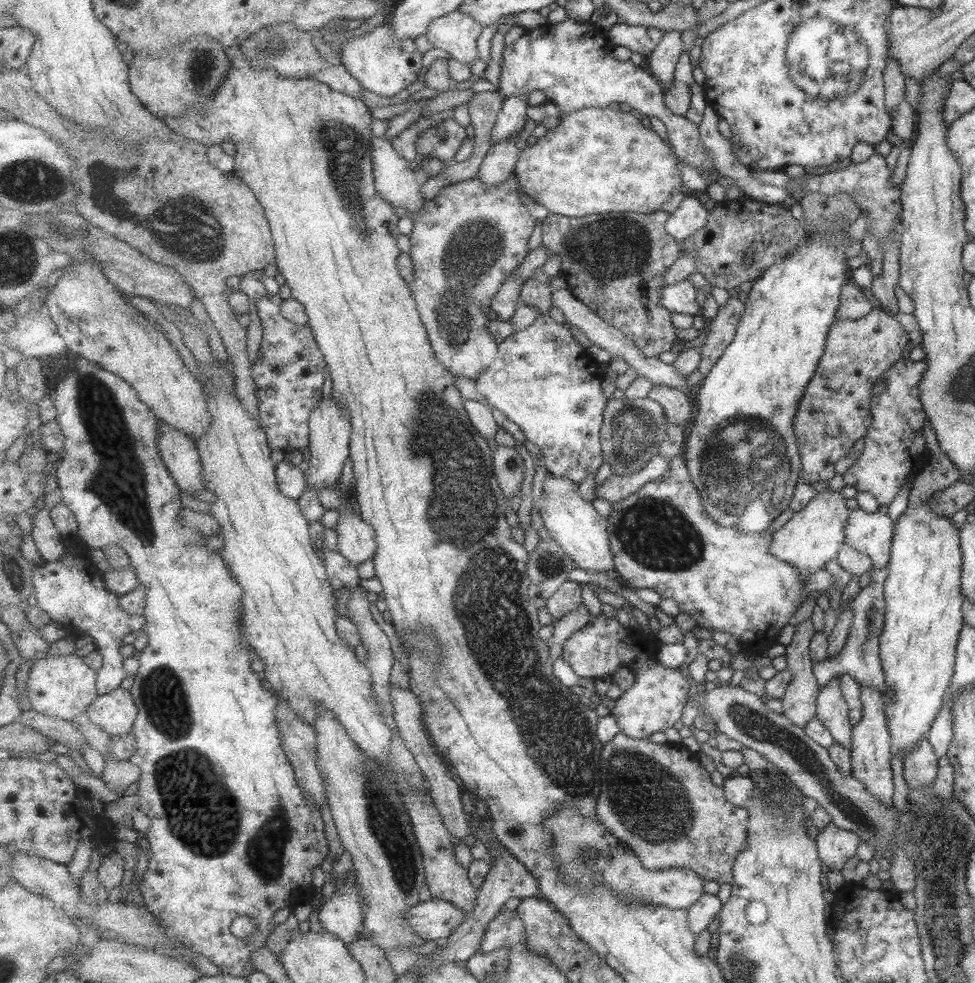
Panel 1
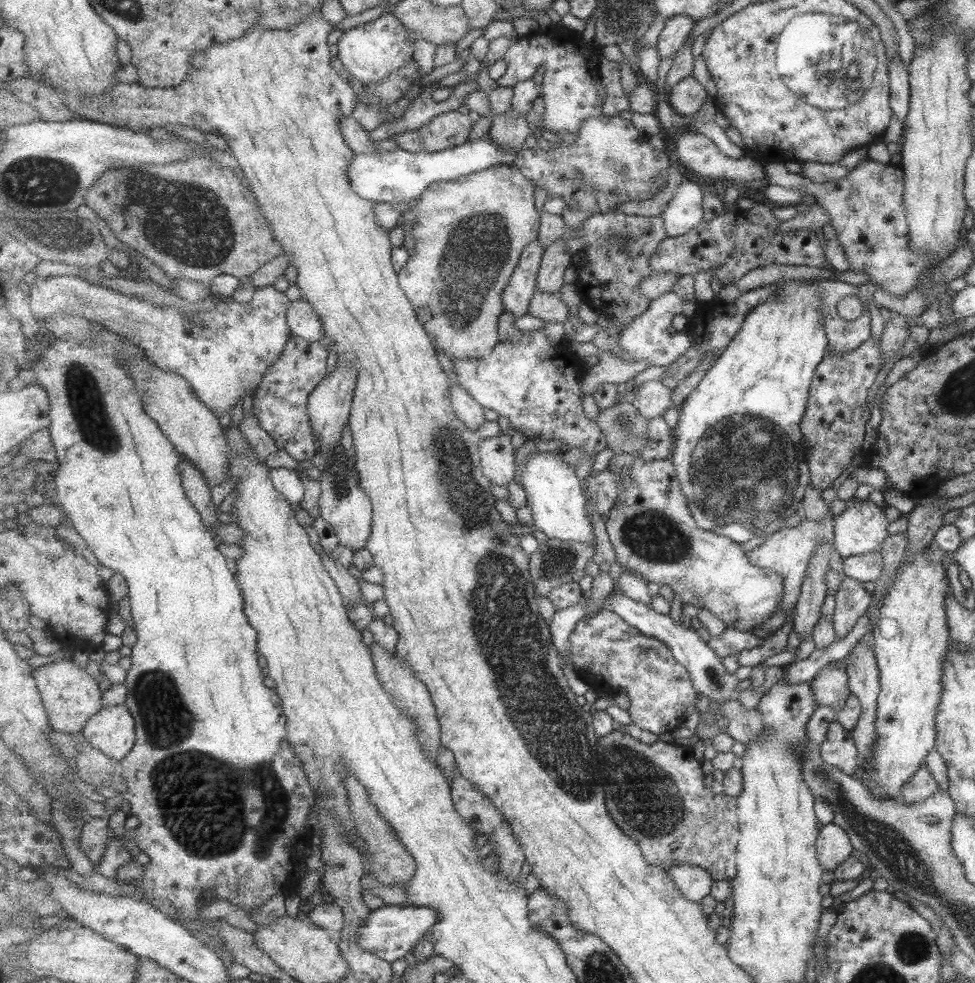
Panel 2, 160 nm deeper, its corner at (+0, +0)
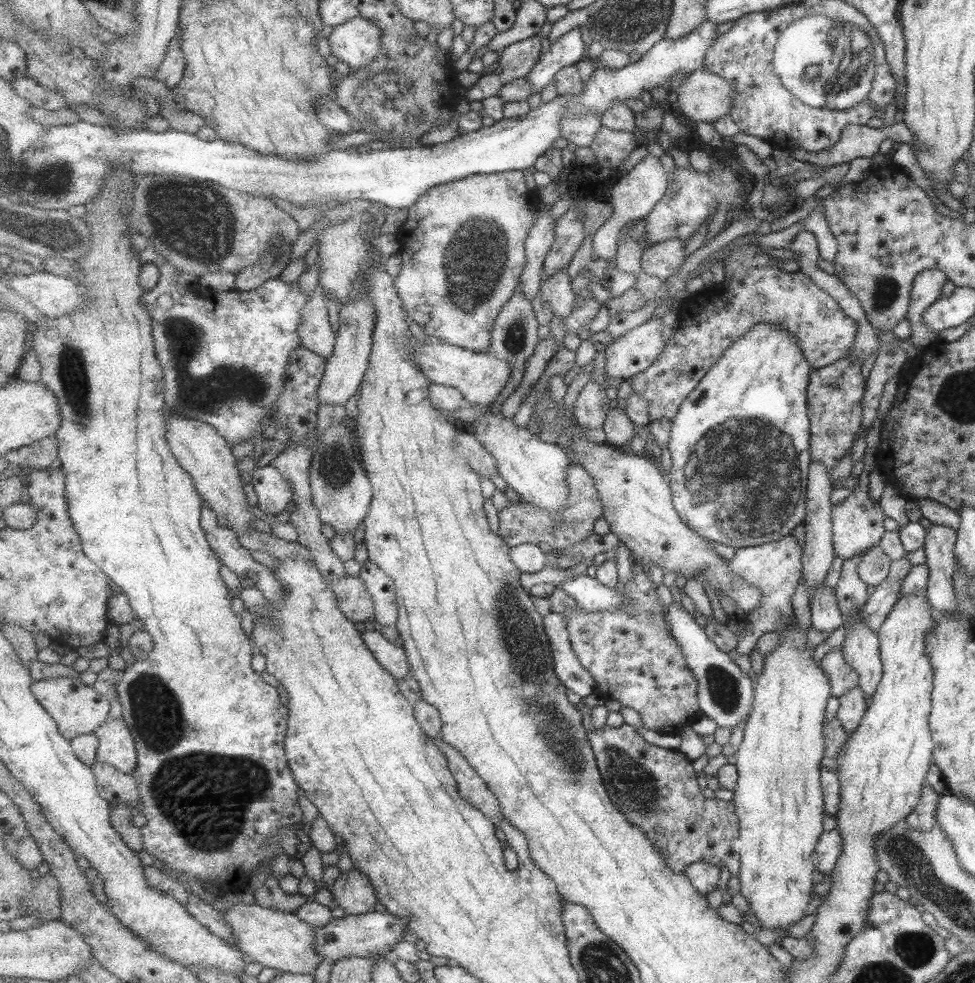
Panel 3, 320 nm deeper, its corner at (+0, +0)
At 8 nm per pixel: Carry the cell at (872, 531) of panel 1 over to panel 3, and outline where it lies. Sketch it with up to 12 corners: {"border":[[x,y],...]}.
{"border":[[882,420],[865,437],[857,486],[832,505],[833,553],[843,560],[877,545],[884,511],[868,498]]}

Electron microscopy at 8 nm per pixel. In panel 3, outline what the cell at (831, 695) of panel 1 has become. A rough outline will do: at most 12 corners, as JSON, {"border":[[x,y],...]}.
{"border":[[831,649],[819,663],[833,697],[859,686],[859,674]]}

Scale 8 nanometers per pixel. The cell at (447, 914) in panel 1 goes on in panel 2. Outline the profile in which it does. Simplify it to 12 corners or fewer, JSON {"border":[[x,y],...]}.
{"border":[[385,905],[361,926],[361,946],[389,963],[441,922],[426,907]]}

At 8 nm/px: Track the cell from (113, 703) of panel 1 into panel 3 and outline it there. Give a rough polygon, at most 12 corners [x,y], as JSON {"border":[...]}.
{"border":[[109,718],[94,734],[96,760],[134,775],[136,737],[124,719]]}

